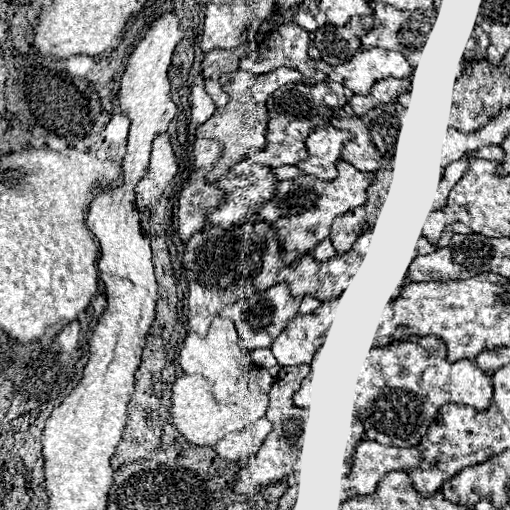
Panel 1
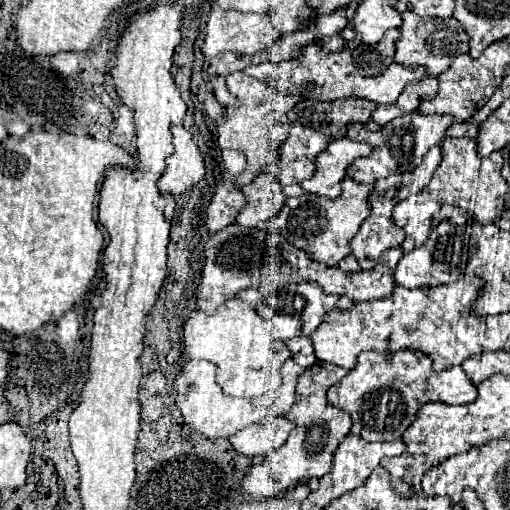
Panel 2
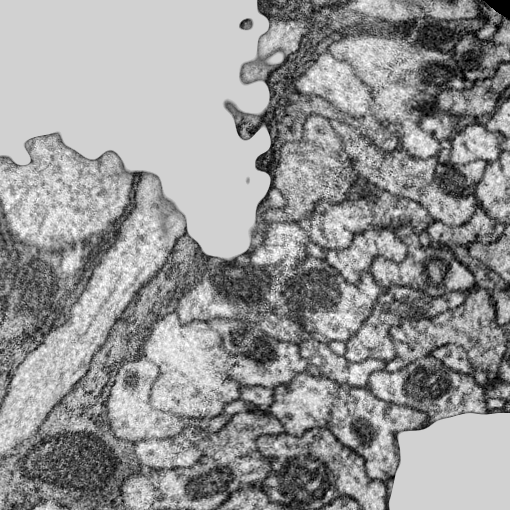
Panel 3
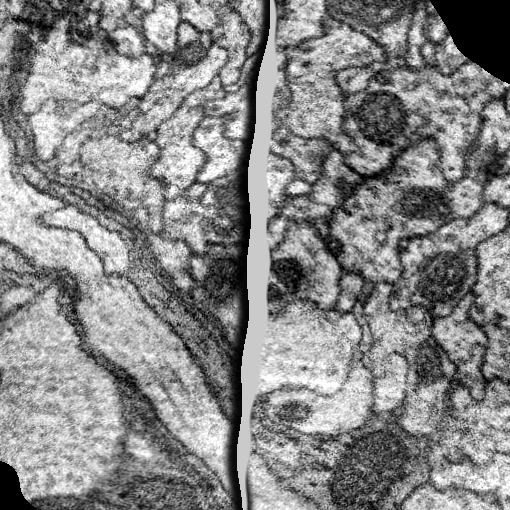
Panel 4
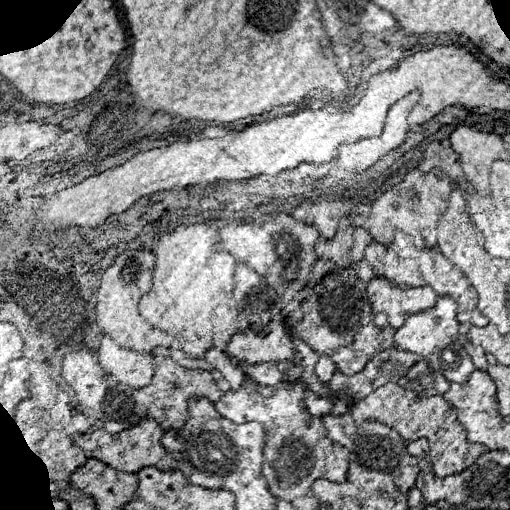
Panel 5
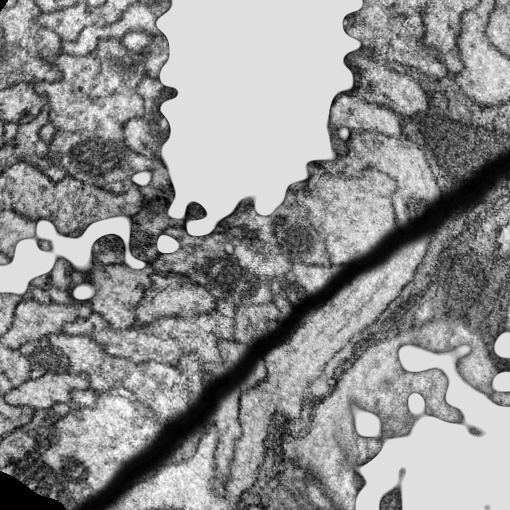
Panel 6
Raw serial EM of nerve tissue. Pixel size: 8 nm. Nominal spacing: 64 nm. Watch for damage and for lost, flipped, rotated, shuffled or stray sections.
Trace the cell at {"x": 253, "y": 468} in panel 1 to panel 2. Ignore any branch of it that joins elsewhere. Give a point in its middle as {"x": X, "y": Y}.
{"x": 309, "y": 453}

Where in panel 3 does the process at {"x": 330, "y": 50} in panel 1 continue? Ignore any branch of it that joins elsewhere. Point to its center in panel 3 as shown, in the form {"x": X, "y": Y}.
{"x": 462, "y": 181}

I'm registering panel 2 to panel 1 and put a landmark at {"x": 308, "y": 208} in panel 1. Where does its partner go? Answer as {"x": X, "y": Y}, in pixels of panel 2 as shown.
{"x": 317, "y": 225}

